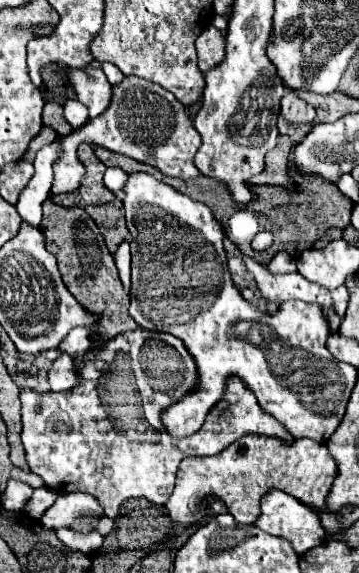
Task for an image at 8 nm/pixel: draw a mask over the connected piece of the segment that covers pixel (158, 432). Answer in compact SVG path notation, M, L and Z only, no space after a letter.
M95 325L89 329L89 333L91 347L85 351L85 355L73 360L78 366L77 387L61 393L49 391L43 395L31 389L21 391L21 443L25 447L25 459L29 469L43 477L49 489L55 489L59 493L91 493L99 499L99 503L103 503L105 515L116 520L122 503L131 497L145 497L155 505L165 505L173 493L177 467L185 457L215 455L231 445L231 441L237 441L243 433L263 433L279 437L287 443L293 441L293 437L283 429L283 425L279 425L279 421L275 421L275 417L259 409L257 397L241 377L227 377L223 397L211 407L205 423L197 433L183 439L173 437L171 433L167 433L161 415L199 385L199 369L195 367L195 359L187 351L185 343L179 337L147 331L141 327L137 327L135 331L119 333L113 339L101 339Z

